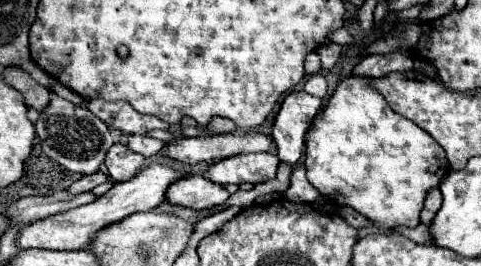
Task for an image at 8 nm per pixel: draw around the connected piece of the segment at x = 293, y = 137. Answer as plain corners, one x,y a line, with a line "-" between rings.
291,91
281,105
275,123
273,139
279,149
279,159
285,163
297,163
303,153
305,133
309,131
313,117
323,107
323,101
305,91

